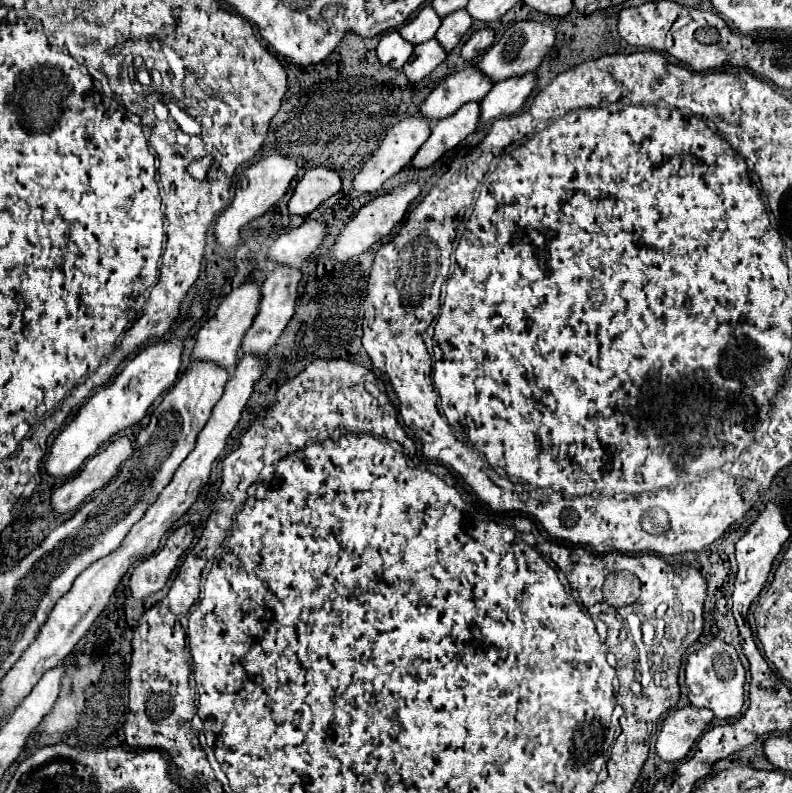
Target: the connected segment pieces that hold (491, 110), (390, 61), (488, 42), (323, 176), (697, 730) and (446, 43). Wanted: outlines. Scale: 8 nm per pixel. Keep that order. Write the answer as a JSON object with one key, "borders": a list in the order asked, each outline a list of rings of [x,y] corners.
{"borders":[[[[534,73],[496,83],[490,89],[490,93],[480,101],[480,123],[488,123],[502,115],[518,113],[524,105],[524,99],[532,93],[534,85],[536,85]]],[[[396,29],[384,33],[376,47],[380,63],[390,69],[402,69],[402,65],[408,61],[412,51],[414,51],[414,45],[406,43],[406,39],[402,39],[402,35]]],[[[480,29],[480,31],[474,31],[470,35],[470,39],[464,43],[462,47],[462,57],[466,61],[472,61],[476,57],[480,57],[488,47],[492,47],[494,43],[494,31],[492,29]]],[[[314,167],[308,169],[294,187],[294,193],[288,201],[288,211],[292,215],[308,215],[322,201],[336,195],[342,189],[342,179],[334,169]]],[[[692,705],[672,711],[656,739],[658,755],[668,763],[682,761],[690,753],[692,743],[706,731],[712,719],[714,713],[710,709],[696,709]]],[[[466,9],[454,11],[452,15],[446,15],[438,33],[436,33],[436,41],[444,47],[444,51],[452,51],[458,41],[462,39],[462,35],[470,29],[472,25],[472,17],[468,15]]]]}

